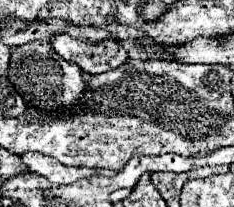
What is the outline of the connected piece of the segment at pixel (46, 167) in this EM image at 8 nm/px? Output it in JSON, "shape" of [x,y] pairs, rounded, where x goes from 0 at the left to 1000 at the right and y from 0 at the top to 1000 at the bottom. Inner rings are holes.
{"shape":[[[141,729],[98,739],[81,768],[90,768],[98,797],[124,807],[124,826],[150,826],[150,836],[184,845],[218,884],[244,884],[244,894],[261,894],[261,884],[312,884],[338,855],[415,845],[415,826],[389,826],[372,807],[278,807],[244,768],[175,749],[175,739],[141,739]]]}

